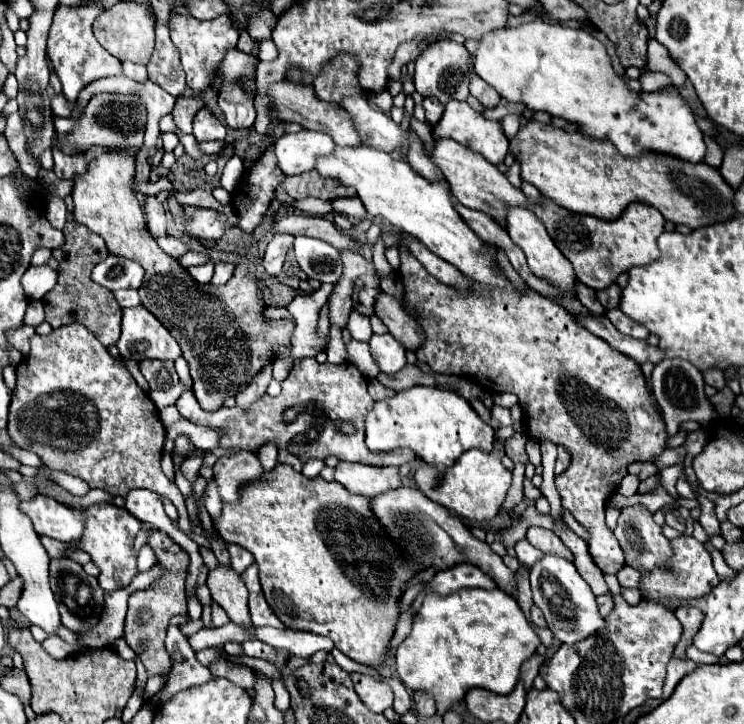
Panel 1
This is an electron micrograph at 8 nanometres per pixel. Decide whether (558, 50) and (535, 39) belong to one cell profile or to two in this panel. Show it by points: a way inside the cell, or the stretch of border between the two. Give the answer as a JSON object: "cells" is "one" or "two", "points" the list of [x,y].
{"cells":"one","points":[[546,46]]}

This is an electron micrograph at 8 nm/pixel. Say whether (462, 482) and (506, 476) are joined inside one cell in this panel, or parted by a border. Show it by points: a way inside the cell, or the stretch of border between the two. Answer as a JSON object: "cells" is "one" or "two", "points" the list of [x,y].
{"cells":"one","points":[[459,478]]}

